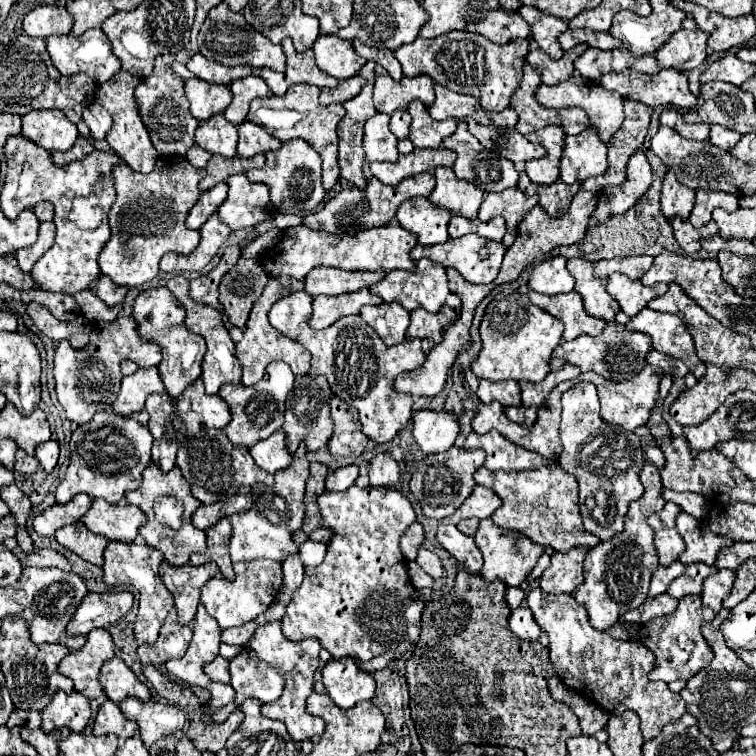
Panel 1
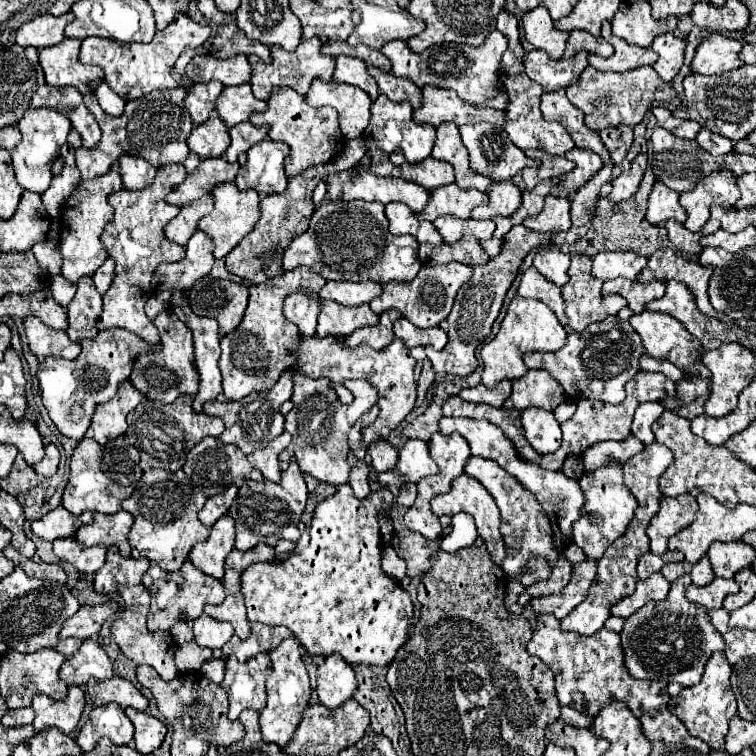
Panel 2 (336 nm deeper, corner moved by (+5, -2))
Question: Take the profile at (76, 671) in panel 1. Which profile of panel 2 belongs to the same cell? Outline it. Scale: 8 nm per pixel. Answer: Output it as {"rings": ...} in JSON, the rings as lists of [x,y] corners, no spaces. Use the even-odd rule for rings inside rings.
{"rings":[[[85,639],[77,653],[61,665],[59,677],[69,685],[83,685],[89,679],[105,681],[113,677],[113,663],[95,639]]]}

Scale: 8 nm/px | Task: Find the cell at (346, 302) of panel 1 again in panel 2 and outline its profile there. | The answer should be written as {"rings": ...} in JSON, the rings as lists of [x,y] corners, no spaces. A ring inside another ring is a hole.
{"rings":[[[323,301],[317,321],[317,337],[345,337],[361,327],[375,325],[377,319],[379,317],[369,305],[339,307],[333,301]]]}

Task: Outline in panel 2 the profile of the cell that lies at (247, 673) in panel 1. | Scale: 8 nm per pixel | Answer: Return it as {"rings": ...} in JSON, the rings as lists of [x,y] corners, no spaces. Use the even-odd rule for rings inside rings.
{"rings":[[[259,653],[245,663],[239,663],[235,657],[227,657],[227,669],[223,679],[223,689],[229,695],[229,713],[227,717],[235,721],[241,711],[265,709],[265,679],[271,675],[271,659],[267,653]]]}

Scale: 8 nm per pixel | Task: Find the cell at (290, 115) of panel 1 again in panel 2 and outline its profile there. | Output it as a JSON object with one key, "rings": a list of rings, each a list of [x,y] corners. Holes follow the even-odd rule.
{"rings":[[[275,87],[271,91],[269,97],[269,107],[267,111],[259,111],[251,115],[251,123],[253,125],[261,125],[267,123],[269,129],[269,139],[273,141],[283,141],[291,147],[291,153],[285,161],[285,173],[287,177],[295,177],[299,173],[303,173],[305,169],[319,165],[319,163],[327,163],[331,157],[335,157],[343,145],[345,145],[345,137],[341,135],[339,129],[339,121],[337,121],[337,113],[331,107],[319,107],[313,109],[307,105],[305,97],[291,91],[291,89],[283,89],[283,87]]]}

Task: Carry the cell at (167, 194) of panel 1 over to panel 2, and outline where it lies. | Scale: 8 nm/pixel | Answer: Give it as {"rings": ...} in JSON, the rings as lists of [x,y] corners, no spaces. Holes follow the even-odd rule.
{"rings":[[[171,163],[157,169],[157,175],[149,187],[143,191],[127,191],[121,189],[109,197],[109,205],[115,209],[113,221],[101,235],[103,245],[109,249],[109,257],[115,259],[115,277],[111,289],[103,295],[103,311],[97,317],[97,329],[105,331],[111,327],[121,327],[133,331],[143,341],[157,345],[159,331],[153,321],[145,315],[145,303],[151,297],[151,275],[159,263],[181,261],[185,257],[185,249],[181,245],[173,245],[165,241],[163,229],[165,225],[179,213],[179,207],[169,205],[165,201],[167,193],[171,193],[177,185],[187,177],[185,167]]]}

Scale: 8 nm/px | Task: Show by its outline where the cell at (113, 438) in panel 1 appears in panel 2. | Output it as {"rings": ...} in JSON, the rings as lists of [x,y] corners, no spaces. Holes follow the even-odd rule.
{"rings":[[[125,435],[111,441],[111,445],[99,445],[95,439],[83,439],[71,457],[71,473],[63,491],[63,507],[73,515],[81,515],[83,511],[99,511],[107,515],[117,513],[121,509],[121,501],[135,491],[135,485],[139,485],[141,473],[139,451],[127,443]]]}

